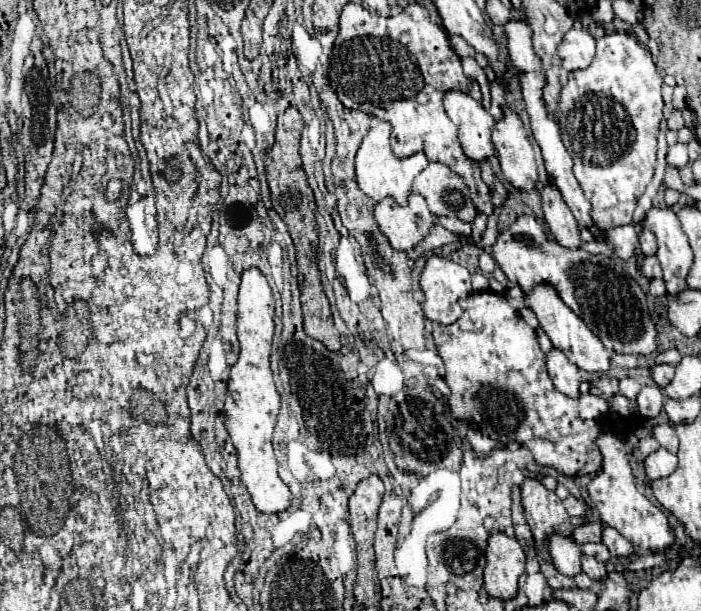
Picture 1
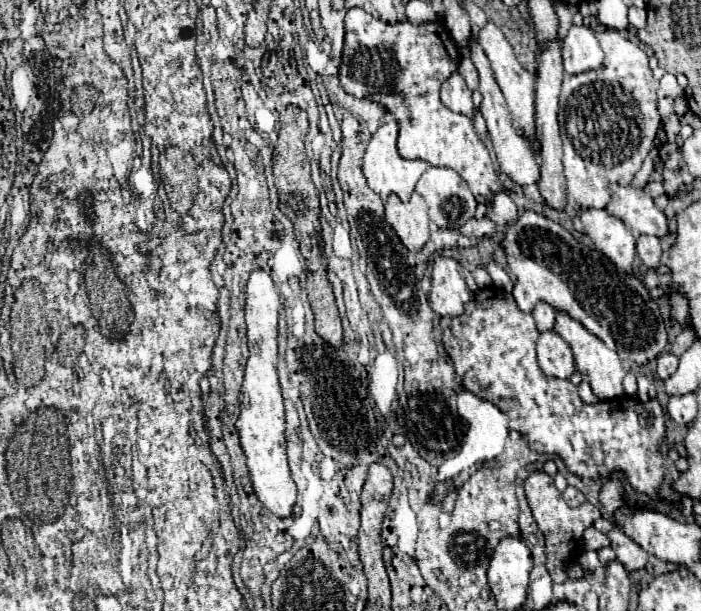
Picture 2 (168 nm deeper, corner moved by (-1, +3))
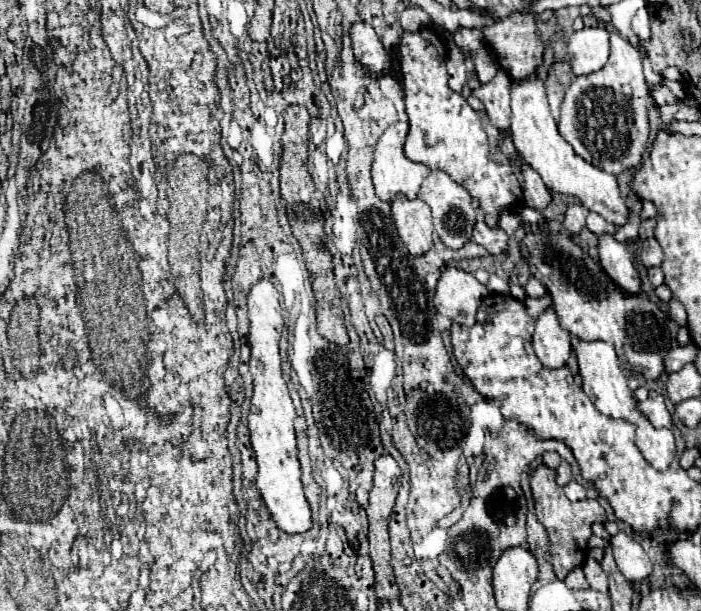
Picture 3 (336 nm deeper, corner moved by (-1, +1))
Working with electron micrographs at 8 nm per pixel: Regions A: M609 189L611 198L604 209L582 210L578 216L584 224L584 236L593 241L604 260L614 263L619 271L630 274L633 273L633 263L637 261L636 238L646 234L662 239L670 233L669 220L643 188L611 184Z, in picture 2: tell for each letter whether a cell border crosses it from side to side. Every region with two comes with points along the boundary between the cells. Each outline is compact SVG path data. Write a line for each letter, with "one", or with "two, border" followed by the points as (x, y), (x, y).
A: two, border (602, 209), (617, 217), (635, 238)

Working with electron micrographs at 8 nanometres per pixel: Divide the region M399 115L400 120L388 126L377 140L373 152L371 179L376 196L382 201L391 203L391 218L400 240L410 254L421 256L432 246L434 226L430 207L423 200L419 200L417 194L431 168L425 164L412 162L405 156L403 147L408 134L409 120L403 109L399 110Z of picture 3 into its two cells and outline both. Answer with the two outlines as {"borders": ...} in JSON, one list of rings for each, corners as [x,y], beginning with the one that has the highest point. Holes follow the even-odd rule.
{"borders":[[[[399,110],[400,120],[386,128],[378,138],[373,152],[373,162],[371,166],[371,179],[375,189],[376,196],[382,201],[391,203],[396,195],[404,195],[410,200],[417,197],[418,191],[426,176],[430,174],[431,168],[425,164],[412,162],[404,154],[404,143],[408,134],[408,117],[405,111]]],[[[396,195],[391,200],[391,218],[398,236],[410,254],[421,256],[433,242],[434,226],[431,209],[418,197],[414,200]]]]}

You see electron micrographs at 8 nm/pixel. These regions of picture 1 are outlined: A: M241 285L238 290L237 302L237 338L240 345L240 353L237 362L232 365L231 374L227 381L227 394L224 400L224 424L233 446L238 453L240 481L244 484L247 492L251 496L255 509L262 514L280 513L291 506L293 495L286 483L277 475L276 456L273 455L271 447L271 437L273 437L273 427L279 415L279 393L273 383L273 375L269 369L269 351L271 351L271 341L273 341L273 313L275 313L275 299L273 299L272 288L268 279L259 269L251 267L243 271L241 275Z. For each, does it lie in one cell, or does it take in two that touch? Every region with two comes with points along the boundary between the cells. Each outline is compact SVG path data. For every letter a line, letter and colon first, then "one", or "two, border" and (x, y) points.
A: one

